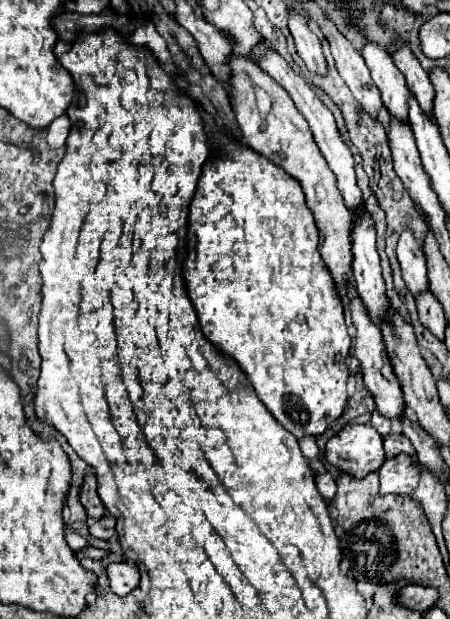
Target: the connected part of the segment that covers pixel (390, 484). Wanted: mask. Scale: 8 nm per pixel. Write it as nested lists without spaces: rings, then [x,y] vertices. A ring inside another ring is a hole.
[[[402,453],[396,459],[386,459],[378,469],[380,473],[380,493],[388,495],[410,495],[420,481],[422,467],[412,461],[410,455]]]

